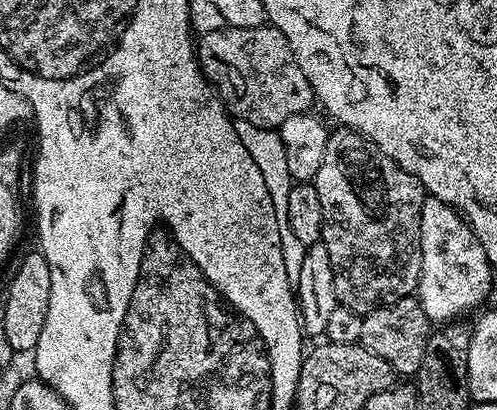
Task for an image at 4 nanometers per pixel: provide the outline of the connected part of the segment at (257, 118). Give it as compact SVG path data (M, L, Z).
M270 25L225 26L221 31L198 36L197 58L203 78L235 119L277 129L289 117L312 110L311 86L281 29Z

